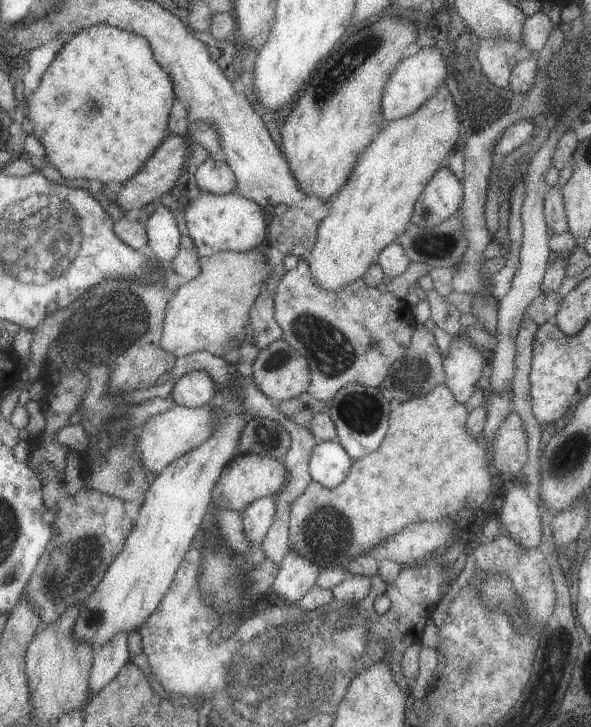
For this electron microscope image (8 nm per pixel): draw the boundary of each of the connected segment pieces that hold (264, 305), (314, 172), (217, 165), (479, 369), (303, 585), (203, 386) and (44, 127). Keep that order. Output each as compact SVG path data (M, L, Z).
M263 288L249 310L253 344L259 350L269 346L273 340L281 340L281 328L273 320L273 306L275 306L275 292L269 288Z
M381 18L353 34L355 36L349 36L341 52L339 48L333 50L327 56L327 60L323 60L323 64L313 72L305 92L299 96L299 100L295 102L295 108L291 110L291 114L281 126L281 152L285 154L287 170L291 172L295 186L307 198L311 196L311 198L317 198L319 202L331 202L335 198L351 166L355 164L359 150L363 150L373 140L373 136L379 130L379 124L383 124L379 116L379 100L383 94L383 86L391 76L391 72L401 62L403 50L409 44L413 44L419 30L417 30L417 22L411 24L405 18Z
M211 158L197 166L195 184L197 184L199 192L213 194L213 196L233 194L237 190L237 184L235 184L231 170L223 162L215 162Z
M455 342L449 346L447 356L443 358L443 372L445 388L451 392L455 404L465 404L475 396L487 360L489 356L467 346L467 342Z
M289 552L271 582L271 592L285 604L297 604L315 586L319 574L315 564Z
M189 370L175 380L167 398L171 398L175 406L195 410L209 406L215 398L215 390L217 384L203 370Z
M101 24L73 34L53 56L37 86L25 94L25 126L27 134L43 148L45 166L51 164L61 178L89 178L99 180L103 186L109 182L123 184L141 168L151 152L167 140L167 114L173 102L171 82L155 62L147 42L131 32Z

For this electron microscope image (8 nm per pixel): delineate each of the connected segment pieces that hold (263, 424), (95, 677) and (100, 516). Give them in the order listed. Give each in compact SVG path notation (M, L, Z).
M257 416L257 418L251 418L241 432L239 444L237 444L237 456L255 454L255 456L281 460L289 444L291 444L291 438L279 422Z
M117 630L109 640L99 644L93 654L93 666L89 672L89 690L99 692L107 682L111 682L125 664L129 664L127 652L127 630Z
M51 470L39 472L41 484L41 498L45 510L57 510L55 514L55 538L51 546L45 548L43 556L39 558L27 586L27 598L39 610L39 622L49 624L53 622L65 608L73 602L83 602L93 590L99 586L107 566L113 562L115 554L121 550L125 538L133 528L133 520L125 512L125 502L101 494L95 490L83 488L75 496L65 496L63 484L57 482Z

